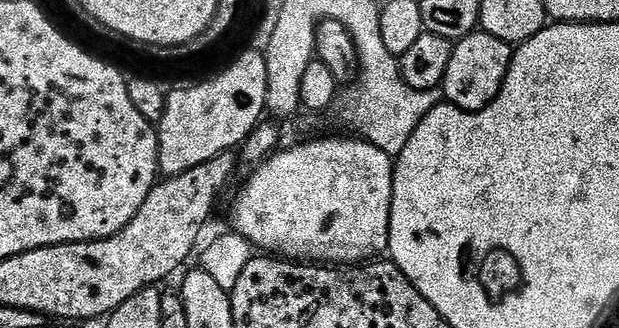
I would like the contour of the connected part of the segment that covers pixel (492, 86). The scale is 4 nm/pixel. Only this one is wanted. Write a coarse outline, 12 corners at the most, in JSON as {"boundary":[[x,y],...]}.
{"boundary":[[483,32],[453,45],[442,83],[465,112],[486,108],[506,80],[509,43]]}

